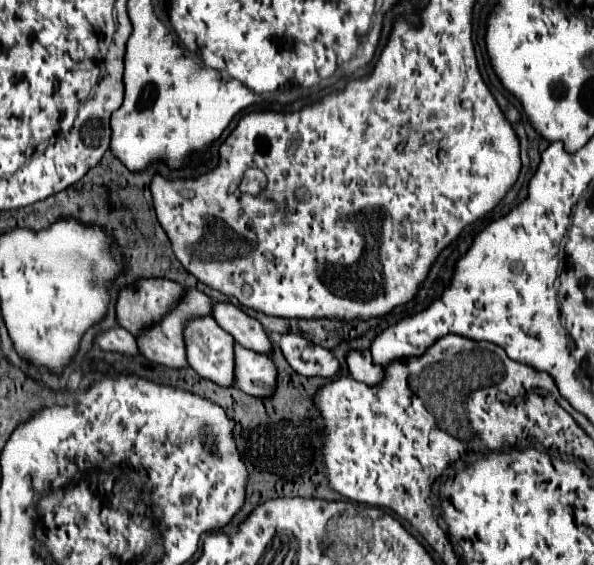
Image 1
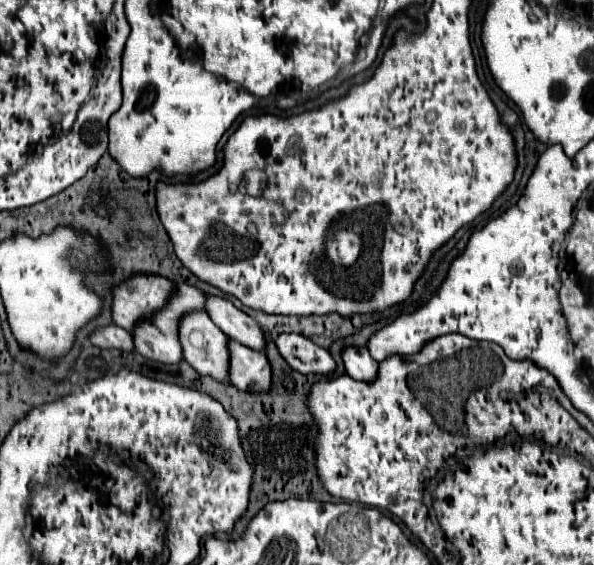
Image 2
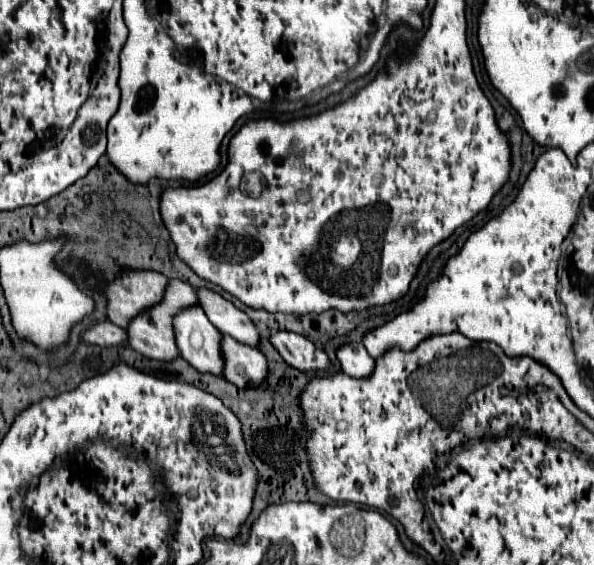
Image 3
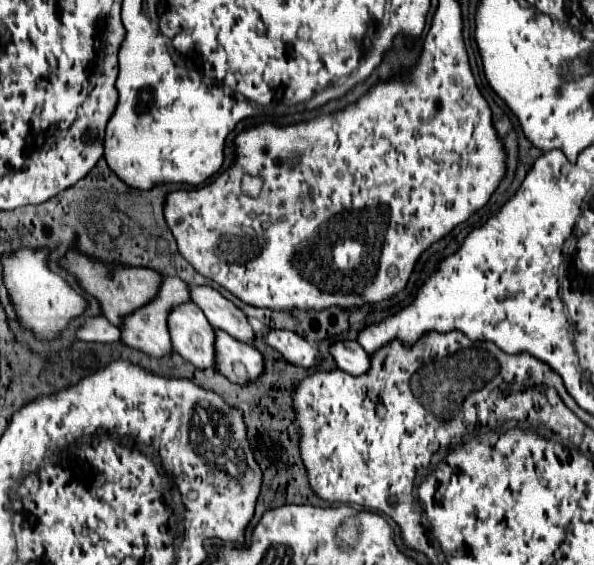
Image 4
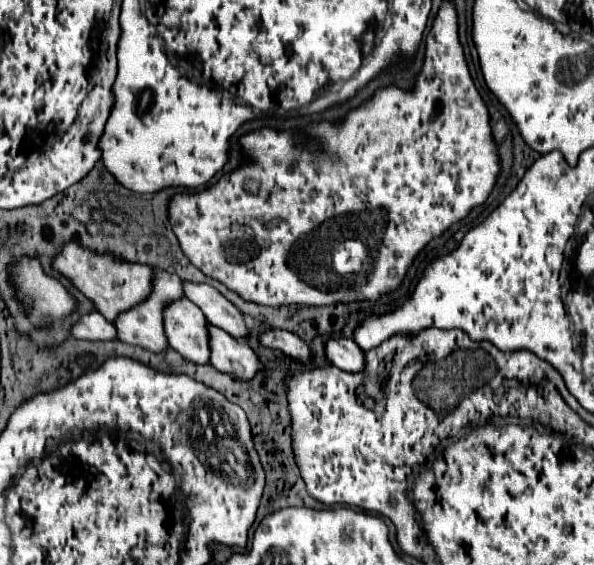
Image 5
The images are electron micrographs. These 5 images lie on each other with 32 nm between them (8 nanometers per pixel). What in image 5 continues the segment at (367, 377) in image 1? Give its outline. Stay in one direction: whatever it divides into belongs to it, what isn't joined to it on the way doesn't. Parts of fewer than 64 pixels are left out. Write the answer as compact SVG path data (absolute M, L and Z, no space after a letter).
M330 338L324 346L326 358L346 372L358 372L364 366L362 350L350 338Z

